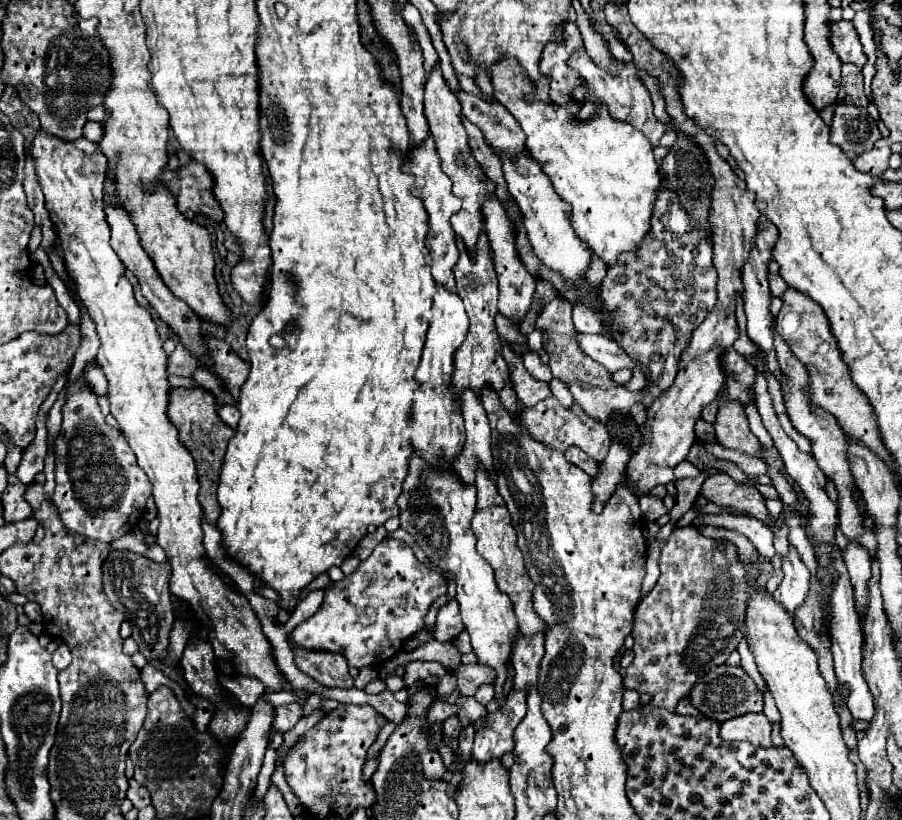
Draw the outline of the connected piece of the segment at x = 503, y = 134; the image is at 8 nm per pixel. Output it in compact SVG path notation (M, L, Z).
M466 92L458 94L458 100L468 120L482 130L486 144L490 144L490 148L498 152L498 156L514 158L524 150L526 134L502 104L490 104Z

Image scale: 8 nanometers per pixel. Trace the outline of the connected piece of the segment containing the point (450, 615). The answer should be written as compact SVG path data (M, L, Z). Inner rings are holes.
M448 602L446 606L440 608L438 618L436 618L436 640L440 642L454 640L462 630L464 630L464 624L458 612L458 604Z

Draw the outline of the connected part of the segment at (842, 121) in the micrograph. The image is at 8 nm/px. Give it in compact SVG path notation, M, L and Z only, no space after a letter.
M838 104L830 130L830 142L838 144L850 158L860 156L866 150L872 150L874 142L882 138L878 122L866 112L866 108L856 106Z

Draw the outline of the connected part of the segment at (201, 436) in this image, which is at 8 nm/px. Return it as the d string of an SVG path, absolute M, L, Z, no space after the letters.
M172 388L170 402L168 402L168 418L178 428L180 442L192 452L192 456L196 460L198 478L200 478L198 500L204 508L204 518L210 524L216 524L216 520L220 516L220 504L216 500L216 486L218 486L218 474L220 474L218 470L222 466L226 446L228 446L228 440L234 436L234 430L220 420L218 412L216 412L216 398L212 396L212 392L208 392L204 388L192 388L192 390Z

